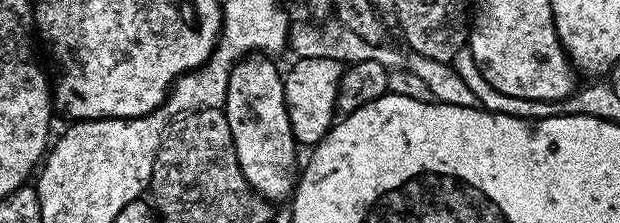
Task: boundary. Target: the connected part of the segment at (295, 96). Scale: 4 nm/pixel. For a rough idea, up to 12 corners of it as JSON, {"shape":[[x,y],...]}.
{"shape":[[296,58],[283,75],[296,144],[311,149],[336,122],[344,64]]}

